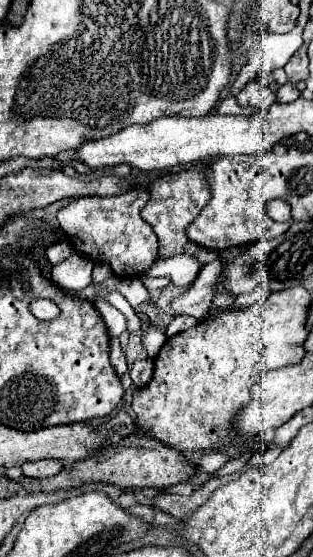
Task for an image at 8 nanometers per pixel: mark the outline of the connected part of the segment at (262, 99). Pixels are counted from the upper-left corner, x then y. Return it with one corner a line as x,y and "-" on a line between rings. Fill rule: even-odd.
251,80
239,92
237,102
245,108
251,108
253,112
267,112
267,108
271,108
271,104
275,104
275,94
271,88
263,88
259,84
259,80

